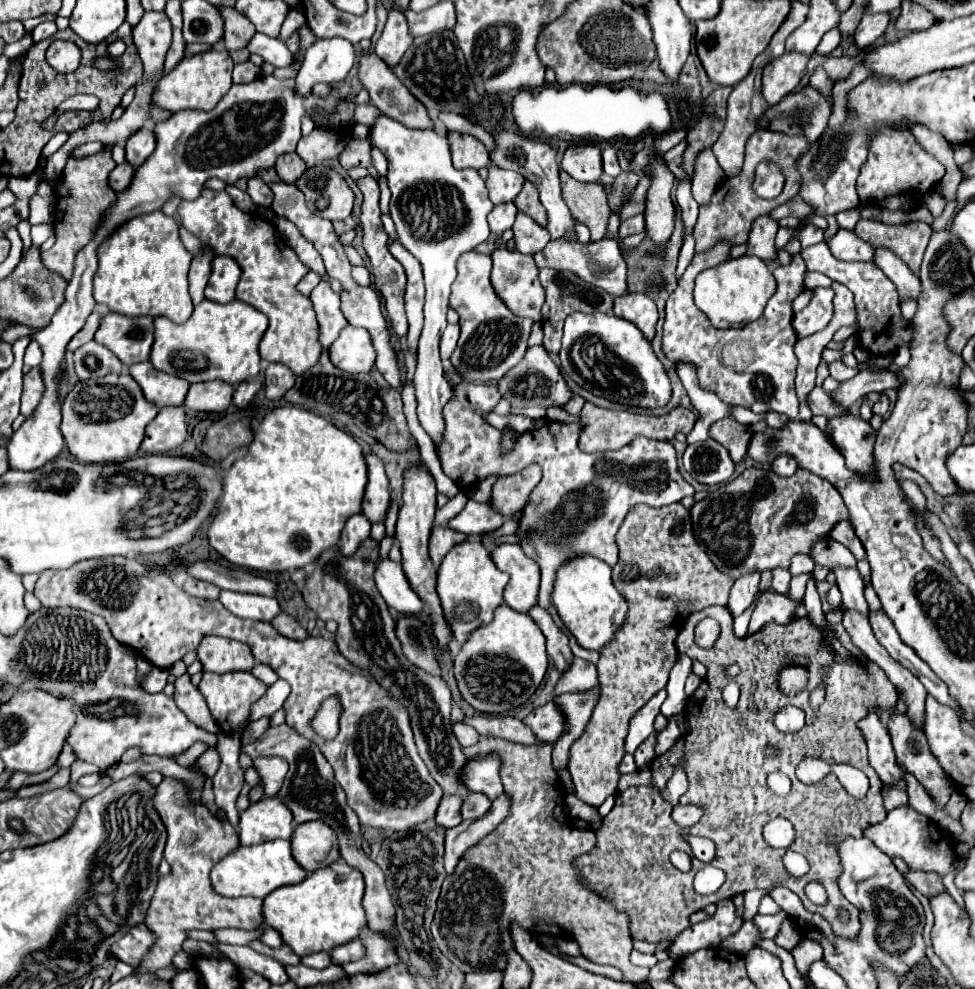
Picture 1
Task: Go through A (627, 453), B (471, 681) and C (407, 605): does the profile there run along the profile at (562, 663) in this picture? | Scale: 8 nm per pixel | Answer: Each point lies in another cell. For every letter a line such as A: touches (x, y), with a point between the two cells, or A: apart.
A: touches (542, 607)
B: touches (543, 635)
C: apart

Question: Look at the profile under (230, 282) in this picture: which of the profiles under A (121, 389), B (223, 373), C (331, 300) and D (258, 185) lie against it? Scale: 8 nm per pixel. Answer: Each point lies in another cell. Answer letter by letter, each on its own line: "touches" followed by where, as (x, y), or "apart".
A: apart
B: touches (219, 303)
C: apart
D: apart

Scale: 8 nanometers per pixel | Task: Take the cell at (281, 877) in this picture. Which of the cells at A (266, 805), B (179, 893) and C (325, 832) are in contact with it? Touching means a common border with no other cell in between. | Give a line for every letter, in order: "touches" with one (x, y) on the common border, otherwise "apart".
A: touches (265, 841)
B: touches (211, 882)
C: touches (295, 858)

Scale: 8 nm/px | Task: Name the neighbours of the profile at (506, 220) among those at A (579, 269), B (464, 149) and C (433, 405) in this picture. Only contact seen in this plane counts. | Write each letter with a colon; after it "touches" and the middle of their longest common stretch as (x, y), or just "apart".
A: apart
B: apart
C: touches (487, 220)

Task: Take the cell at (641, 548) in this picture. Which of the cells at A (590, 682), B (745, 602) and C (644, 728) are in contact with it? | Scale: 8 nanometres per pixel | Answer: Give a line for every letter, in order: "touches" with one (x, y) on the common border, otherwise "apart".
A: touches (596, 676)
B: touches (729, 593)
C: touches (633, 715)

